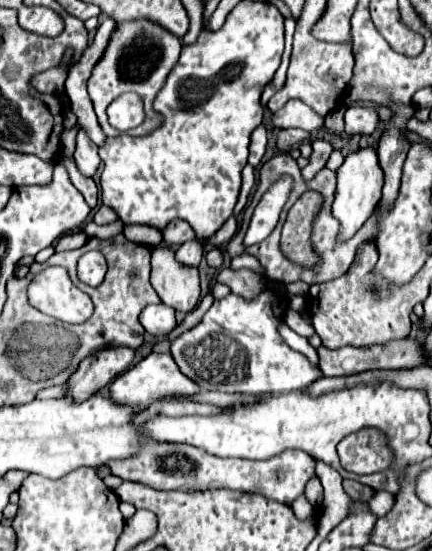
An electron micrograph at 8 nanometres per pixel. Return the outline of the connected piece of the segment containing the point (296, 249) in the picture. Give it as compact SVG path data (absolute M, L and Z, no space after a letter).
M314 190L304 192L290 208L282 228L280 250L286 258L302 268L316 268L320 264L320 256L316 256L316 250L312 246L312 224L314 210L320 210L322 202L322 194Z

